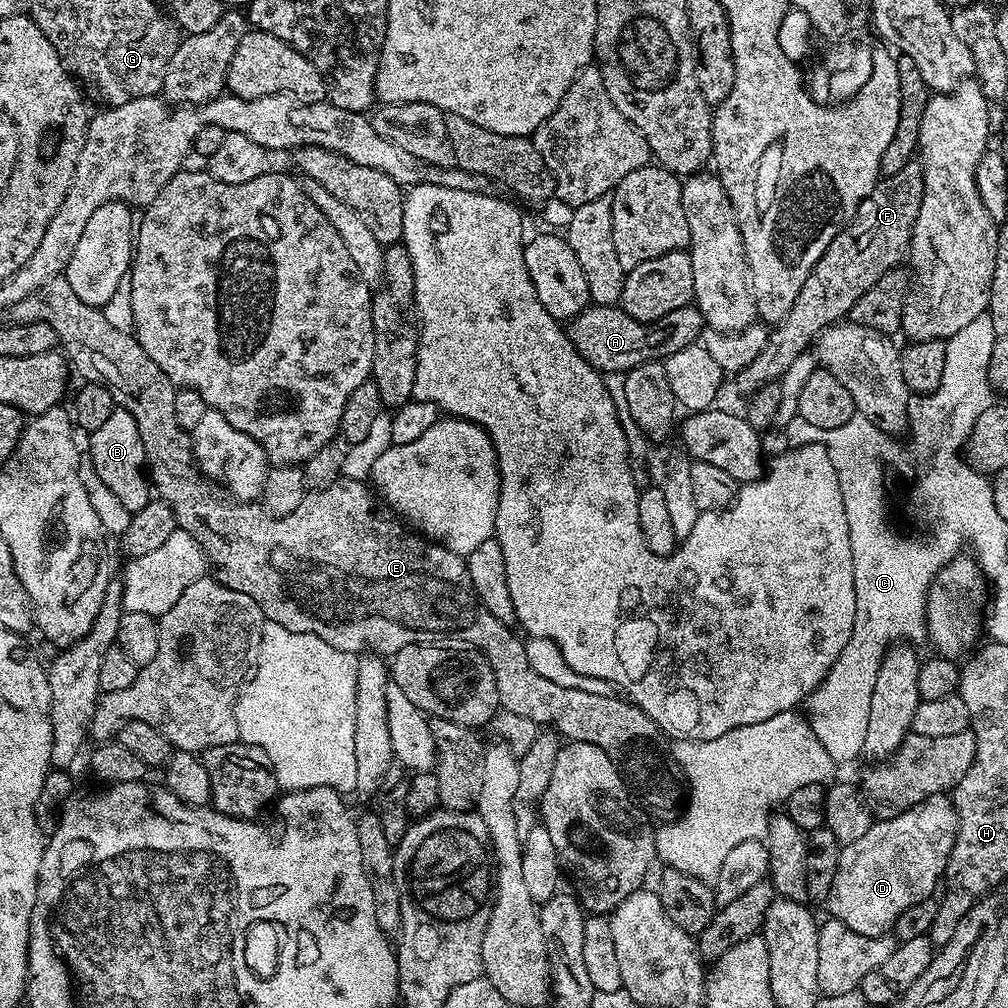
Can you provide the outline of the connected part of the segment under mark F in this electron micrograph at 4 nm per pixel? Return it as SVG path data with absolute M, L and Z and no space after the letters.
M916 158L906 162L898 174L876 181L874 190L870 190L868 197L858 206L852 221L836 235L830 246L826 246L826 254L822 254L814 270L810 270L810 278L806 278L798 298L794 298L790 314L769 331L766 346L752 357L750 366L735 373L734 380L745 388L745 393L751 394L764 384L779 382L786 370L790 370L794 358L807 351L820 333L841 323L854 302L858 302L858 298L862 298L862 294L866 294L886 270L899 268L905 263L912 246L914 222L918 210L922 210L923 189L922 166Z

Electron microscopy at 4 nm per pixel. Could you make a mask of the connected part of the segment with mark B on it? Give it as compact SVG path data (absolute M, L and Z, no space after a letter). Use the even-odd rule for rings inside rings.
M116 407L106 418L100 429L94 430L87 437L86 455L94 462L94 470L98 470L98 478L106 482L106 487L122 501L122 506L132 513L142 510L148 501L153 499L154 492L150 487L150 477L146 471L144 447L138 434L138 422L134 422L134 414L125 408Z

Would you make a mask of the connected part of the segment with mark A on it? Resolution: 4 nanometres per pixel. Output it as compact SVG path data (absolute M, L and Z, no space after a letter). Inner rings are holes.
M695 303L678 306L678 310L670 310L670 314L654 322L638 322L619 306L592 304L571 320L566 331L578 354L582 354L582 358L586 358L597 372L623 374L639 364L664 362L678 350L695 345L701 339L704 327L704 317Z

